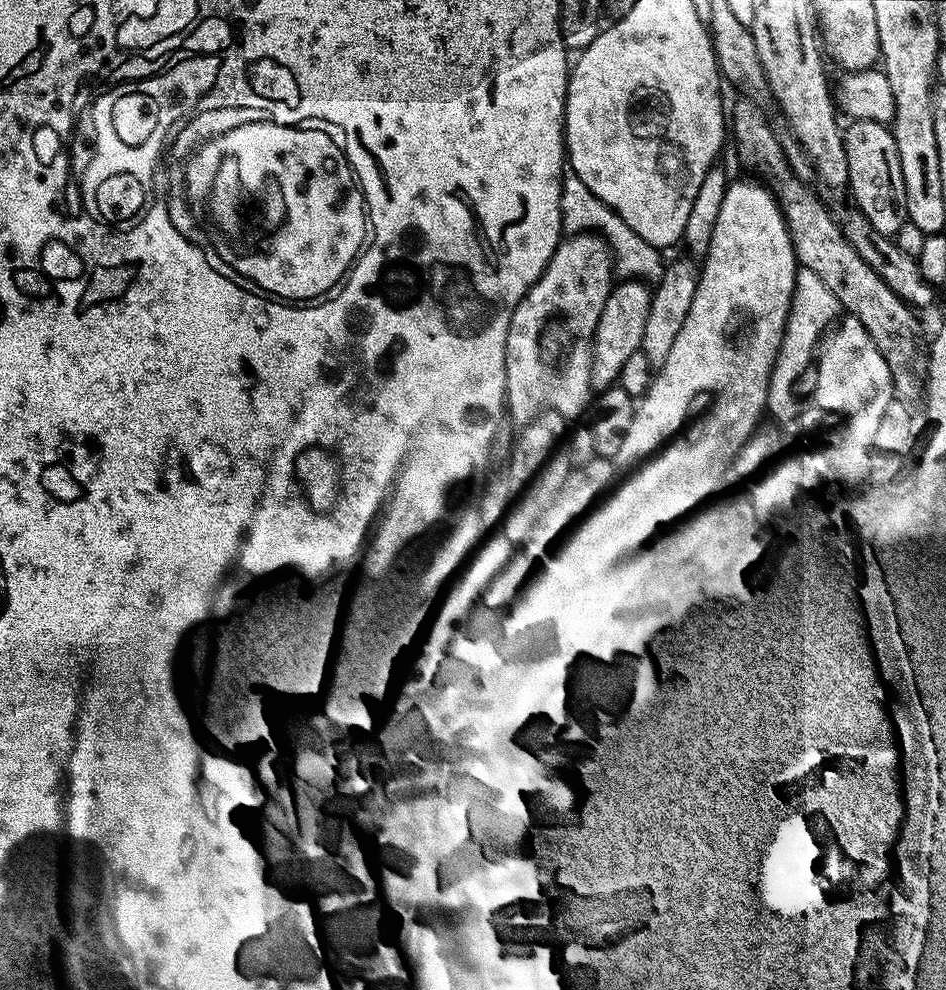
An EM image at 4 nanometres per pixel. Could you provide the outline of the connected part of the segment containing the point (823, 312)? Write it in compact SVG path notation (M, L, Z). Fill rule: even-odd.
M800 268L796 274L796 289L792 295L790 314L784 327L784 337L780 343L780 349L776 351L776 361L770 374L766 412L773 421L787 426L799 418L802 403L800 404L800 392L796 387L799 386L804 371L807 368L809 371L813 367L814 357L817 355L822 337L829 331L830 325L841 315L841 312L838 298L834 298L834 294L830 294L826 282L822 282L822 278L818 278L818 274L814 274L814 270Z

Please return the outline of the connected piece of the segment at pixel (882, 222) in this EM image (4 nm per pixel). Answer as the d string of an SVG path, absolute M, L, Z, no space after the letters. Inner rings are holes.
M852 120L844 132L844 149L848 163L847 191L852 191L856 199L855 207L874 226L874 230L883 236L895 237L898 229L908 220L906 208L906 178L902 176L902 158L899 157L898 142L894 142L891 127L887 124L869 120Z

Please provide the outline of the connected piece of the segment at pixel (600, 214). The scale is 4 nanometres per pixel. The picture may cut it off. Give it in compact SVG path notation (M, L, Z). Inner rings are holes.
M573 174L565 175L560 185L560 223L563 231L568 234L578 232L594 232L604 237L612 248L614 268L621 277L635 278L645 282L655 282L660 279L666 263L661 249L655 248L646 242L646 238L640 238L626 222L606 202L602 202L582 178Z

